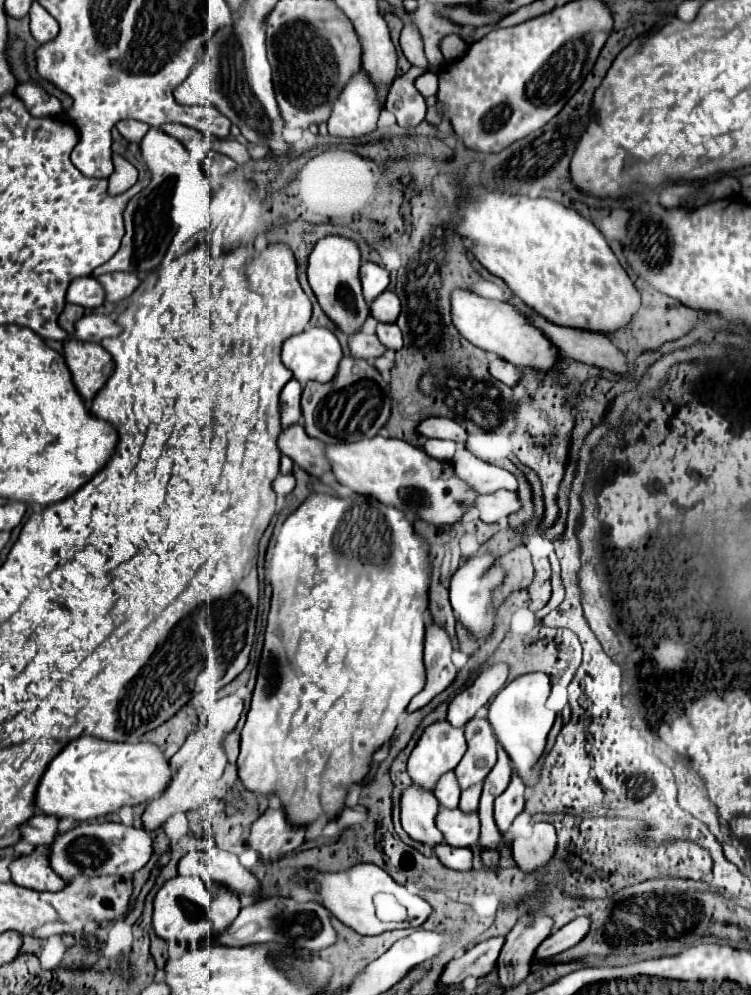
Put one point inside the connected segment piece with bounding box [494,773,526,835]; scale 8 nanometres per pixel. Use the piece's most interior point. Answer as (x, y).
(506, 807)

